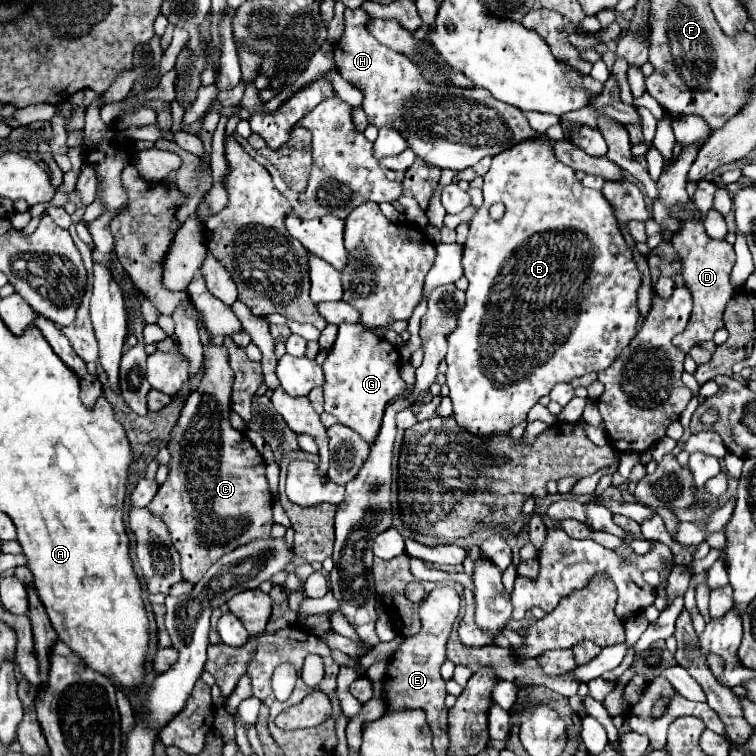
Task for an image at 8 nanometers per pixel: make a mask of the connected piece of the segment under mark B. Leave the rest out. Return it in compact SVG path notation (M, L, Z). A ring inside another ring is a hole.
M538 134L536 138L528 138L518 142L516 146L496 154L492 158L492 166L484 176L484 204L478 208L474 220L470 222L470 234L464 244L464 276L468 278L470 286L466 290L466 304L458 318L458 328L448 338L448 370L446 370L446 384L450 388L450 400L454 404L452 418L460 428L464 428L468 434L478 436L482 440L488 440L496 434L506 434L516 424L526 422L528 410L538 402L538 398L546 396L556 382L570 382L574 376L582 376L586 372L598 372L608 368L620 352L634 340L638 334L638 308L636 308L636 290L642 284L642 274L638 272L632 252L626 246L622 232L618 228L618 222L614 218L612 206L606 202L602 192L596 192L592 188L580 186L580 180L576 180L574 170L560 162L554 156L554 148L548 140L548 134ZM502 202L506 206L506 212L502 220L492 220L488 214L490 204Z

